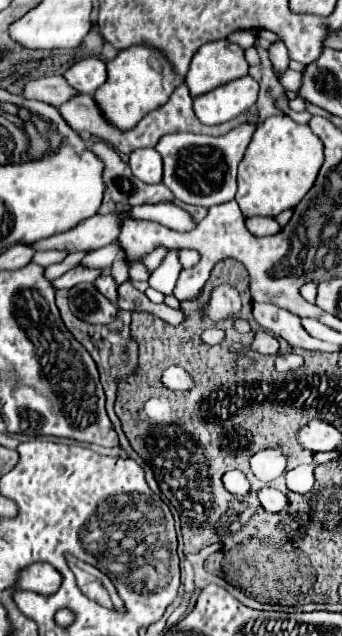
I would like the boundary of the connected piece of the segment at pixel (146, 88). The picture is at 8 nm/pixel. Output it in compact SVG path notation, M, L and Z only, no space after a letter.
M146 43L134 45L130 49L122 49L110 63L108 63L108 79L102 87L98 87L94 99L98 101L104 117L114 123L118 129L130 129L138 123L150 109L158 109L168 101L172 91L184 83L184 77L178 75L172 63L158 51Z

